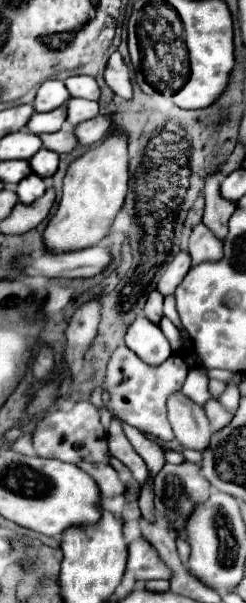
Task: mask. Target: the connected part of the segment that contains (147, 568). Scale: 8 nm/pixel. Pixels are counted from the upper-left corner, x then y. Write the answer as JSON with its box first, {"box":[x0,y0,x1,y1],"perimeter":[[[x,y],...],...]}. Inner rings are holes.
{"box":[127,538,171,580],"perimeter":[[[137,538],[129,544],[129,560],[127,568],[133,570],[135,580],[151,580],[151,578],[171,578],[171,570],[159,558],[157,550],[145,540]]]}

